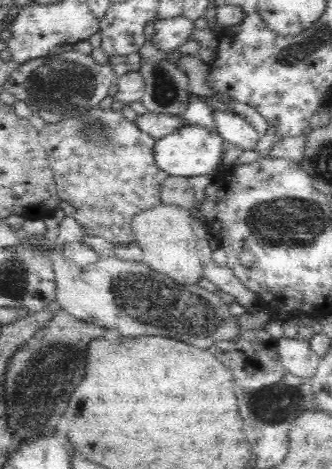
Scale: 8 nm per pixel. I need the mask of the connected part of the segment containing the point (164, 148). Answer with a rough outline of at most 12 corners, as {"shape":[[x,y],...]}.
{"shape":[[187,124],[156,141],[169,176],[216,174],[228,143],[216,129]]}

